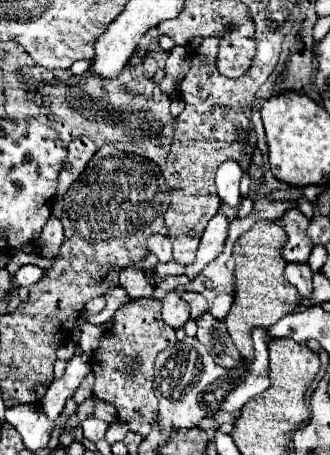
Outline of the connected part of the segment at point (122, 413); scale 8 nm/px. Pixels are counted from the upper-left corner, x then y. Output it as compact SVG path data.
M143 298L125 302L115 314L109 334L103 334L101 346L91 356L91 370L95 374L93 394L117 408L117 418L139 432L143 438L151 430L163 430L157 414L157 398L153 394L153 364L161 350L177 342L175 330L161 318L161 300Z

